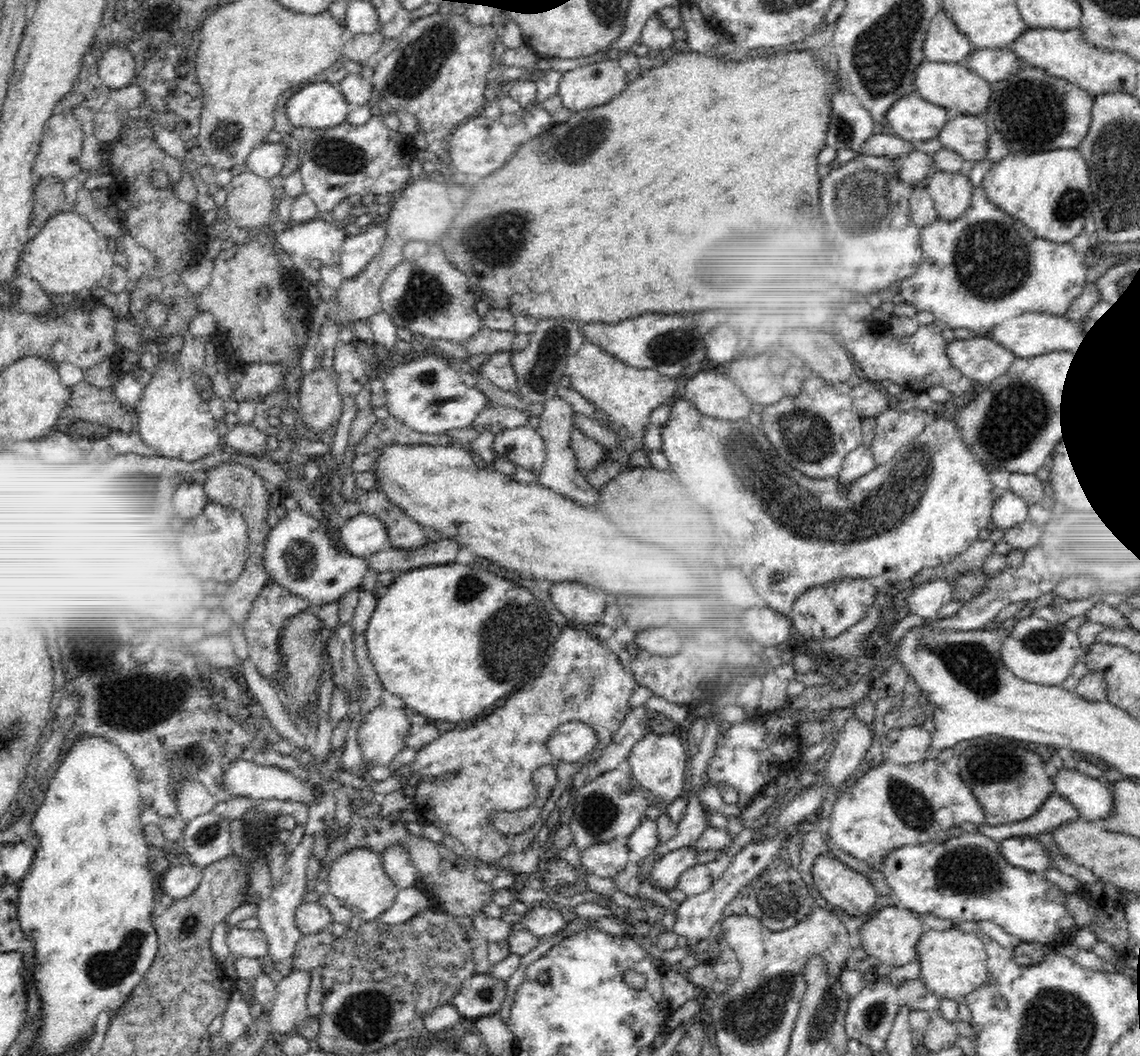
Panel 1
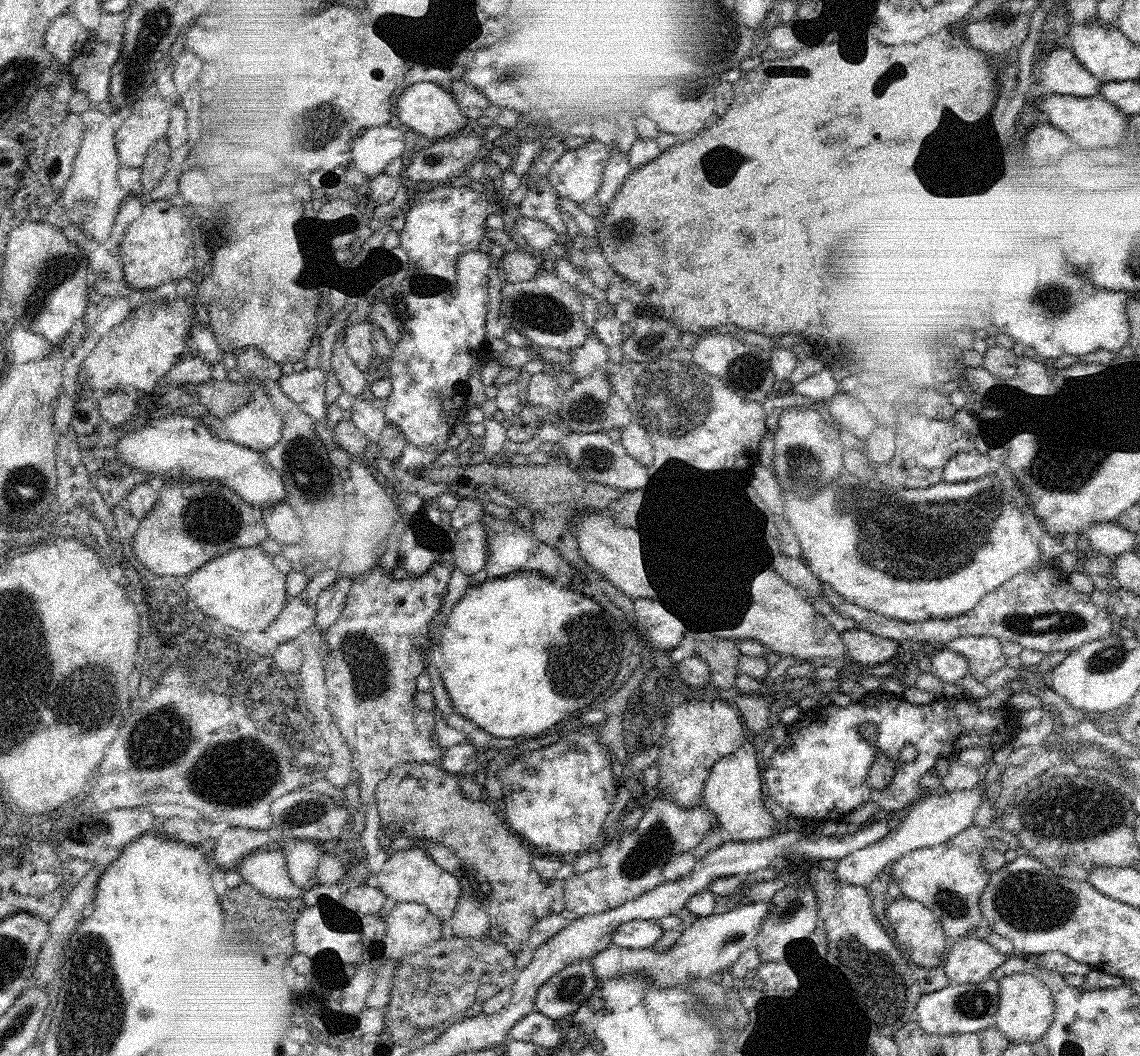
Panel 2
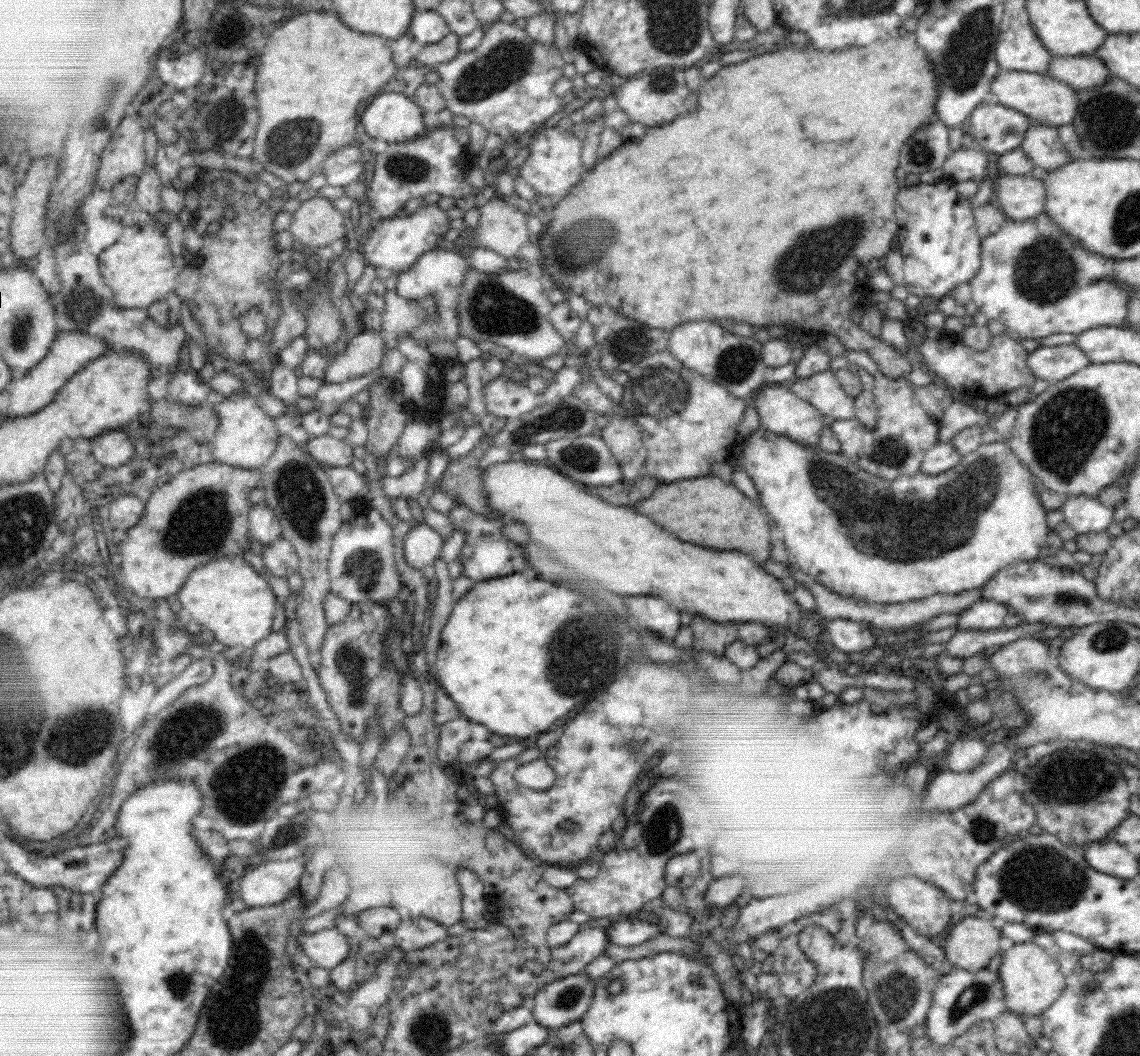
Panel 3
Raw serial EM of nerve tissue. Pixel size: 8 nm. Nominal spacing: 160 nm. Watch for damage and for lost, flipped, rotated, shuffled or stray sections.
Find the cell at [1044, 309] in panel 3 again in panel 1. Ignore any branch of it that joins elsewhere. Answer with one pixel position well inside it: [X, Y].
[976, 272]

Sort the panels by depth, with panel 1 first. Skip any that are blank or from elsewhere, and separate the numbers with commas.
1, 3, 2

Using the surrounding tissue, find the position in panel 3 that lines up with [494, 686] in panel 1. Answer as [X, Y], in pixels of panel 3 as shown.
[562, 692]

